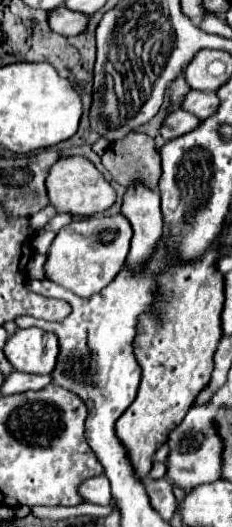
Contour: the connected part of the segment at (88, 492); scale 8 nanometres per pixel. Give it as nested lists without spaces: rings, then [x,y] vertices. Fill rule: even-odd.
[[[105,474],[85,480],[81,484],[81,496],[85,502],[91,502],[91,504],[101,504],[101,506],[111,504],[111,490]]]

